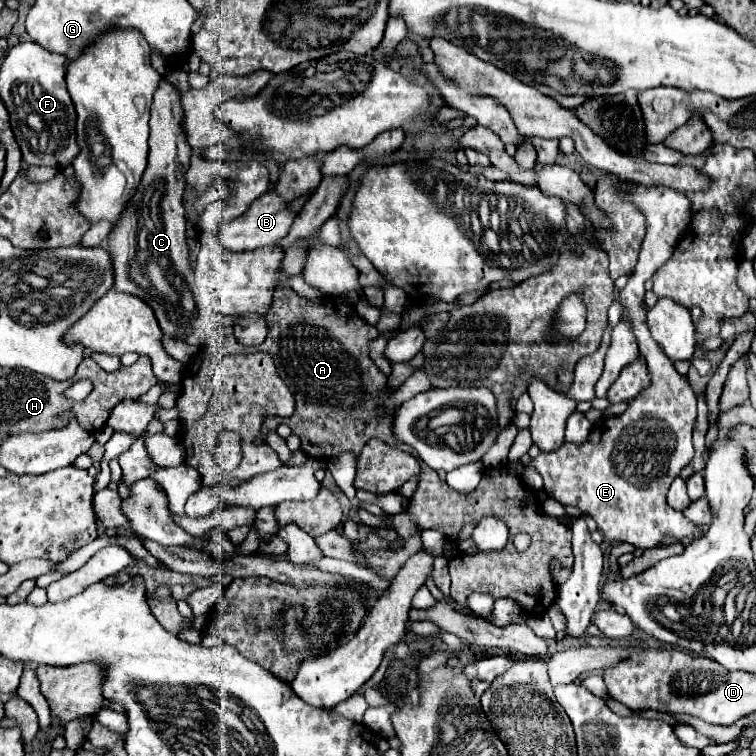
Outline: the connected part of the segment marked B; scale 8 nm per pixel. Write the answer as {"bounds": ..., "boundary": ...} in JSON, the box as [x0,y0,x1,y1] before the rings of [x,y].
{"bounds":[221,190,297,252],"boundary":[[[269,190],[263,196],[259,196],[243,216],[221,226],[221,246],[233,252],[241,252],[241,250],[255,250],[269,244],[277,244],[279,240],[283,240],[283,236],[287,236],[291,222],[295,222],[295,214],[297,212],[289,210],[287,200],[283,200],[275,190]]]}

